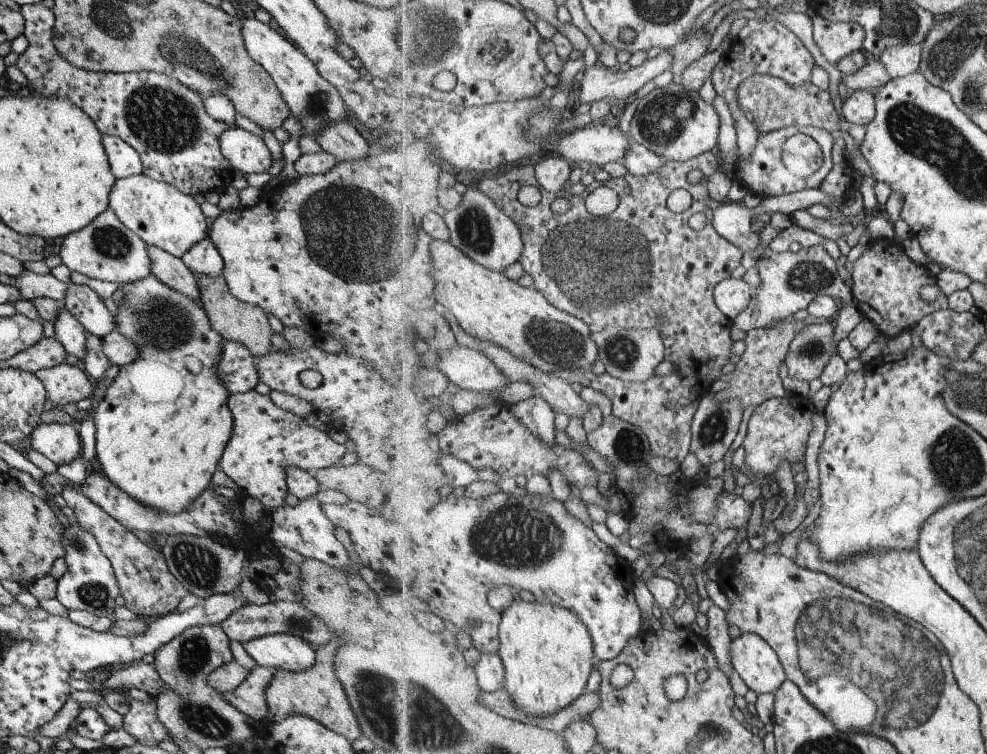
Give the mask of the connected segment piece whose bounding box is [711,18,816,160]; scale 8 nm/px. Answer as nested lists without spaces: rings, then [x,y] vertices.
[[[775,19],[771,20],[751,20],[749,26],[745,26],[739,34],[739,38],[726,44],[723,52],[720,53],[717,66],[712,75],[712,85],[718,95],[723,96],[728,104],[730,113],[734,120],[734,128],[738,135],[738,148],[743,158],[751,158],[755,152],[755,146],[761,136],[759,128],[751,122],[741,109],[741,104],[737,100],[739,86],[757,73],[765,73],[785,80],[791,86],[805,86],[811,83],[811,70],[815,68],[816,60],[813,54],[807,50],[803,40],[791,32],[787,26],[779,23]]]

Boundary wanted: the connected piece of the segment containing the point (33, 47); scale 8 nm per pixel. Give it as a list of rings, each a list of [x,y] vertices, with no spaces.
[[[31,4],[31,5],[22,5],[20,8],[20,14],[22,20],[24,21],[24,27],[22,35],[27,40],[27,48],[25,51],[19,55],[17,58],[17,62],[15,62],[15,66],[21,74],[27,79],[27,84],[31,86],[33,91],[41,95],[45,98],[65,98],[68,102],[71,102],[71,105],[77,106],[81,112],[83,112],[90,120],[93,122],[97,131],[103,135],[112,135],[118,137],[120,140],[123,140],[125,144],[131,146],[137,155],[139,156],[139,160],[141,162],[142,174],[145,174],[151,180],[157,180],[157,182],[163,182],[163,184],[167,184],[169,186],[173,186],[175,190],[179,190],[179,193],[183,192],[183,194],[187,194],[188,196],[193,196],[195,194],[204,195],[206,192],[215,192],[215,194],[223,193],[230,185],[232,180],[233,170],[230,168],[229,162],[221,156],[221,152],[219,152],[219,136],[228,130],[230,127],[225,124],[225,122],[217,122],[217,120],[213,120],[213,118],[209,118],[207,114],[205,114],[205,108],[203,108],[201,97],[198,94],[195,94],[193,90],[189,90],[187,86],[183,86],[179,82],[175,81],[173,77],[168,77],[167,74],[163,73],[155,73],[151,72],[131,72],[131,73],[113,73],[113,72],[100,72],[100,71],[88,71],[81,68],[76,68],[69,64],[67,60],[63,60],[59,54],[57,54],[57,50],[55,50],[55,46],[53,46],[53,42],[51,42],[51,30],[53,30],[54,24],[54,16],[51,12],[51,9],[45,8],[45,6],[41,6],[41,4]]]

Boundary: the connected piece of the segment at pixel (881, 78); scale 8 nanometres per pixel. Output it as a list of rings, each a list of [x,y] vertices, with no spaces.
[[[870,57],[869,62],[865,64],[854,74],[843,76],[843,84],[853,91],[870,91],[873,88],[881,89],[892,80],[887,72],[887,68],[883,66],[881,59]]]

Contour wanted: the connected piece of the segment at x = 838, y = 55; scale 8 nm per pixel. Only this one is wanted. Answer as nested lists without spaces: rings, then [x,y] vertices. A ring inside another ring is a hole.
[[[823,16],[814,20],[814,40],[831,64],[839,64],[845,56],[864,51],[866,31],[855,22],[831,22]]]

